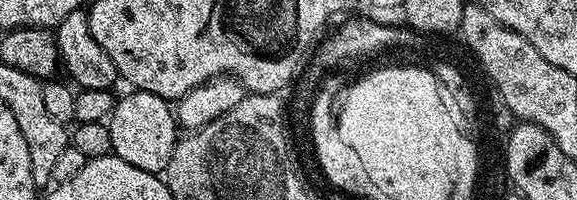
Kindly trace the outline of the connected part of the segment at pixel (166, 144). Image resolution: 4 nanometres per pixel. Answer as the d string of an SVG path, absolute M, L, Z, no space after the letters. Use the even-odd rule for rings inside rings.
M133 90L116 99L113 112L107 119L111 132L111 148L127 164L143 168L143 172L160 175L171 164L171 156L177 147L179 127L174 107L168 101L146 90Z

